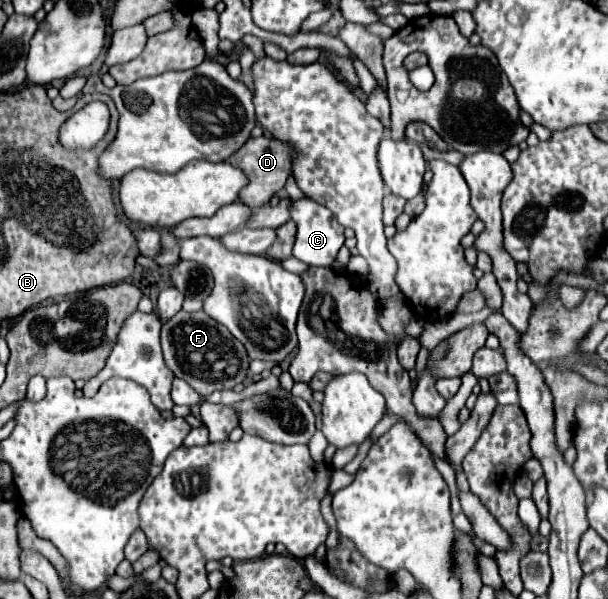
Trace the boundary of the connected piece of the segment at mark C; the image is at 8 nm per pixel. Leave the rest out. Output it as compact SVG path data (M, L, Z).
M291 199L289 215L297 223L297 241L293 247L293 257L297 257L313 267L331 267L337 257L337 251L345 243L343 227L335 221L333 213L329 213L329 209L325 209L323 205L317 205L315 201Z

